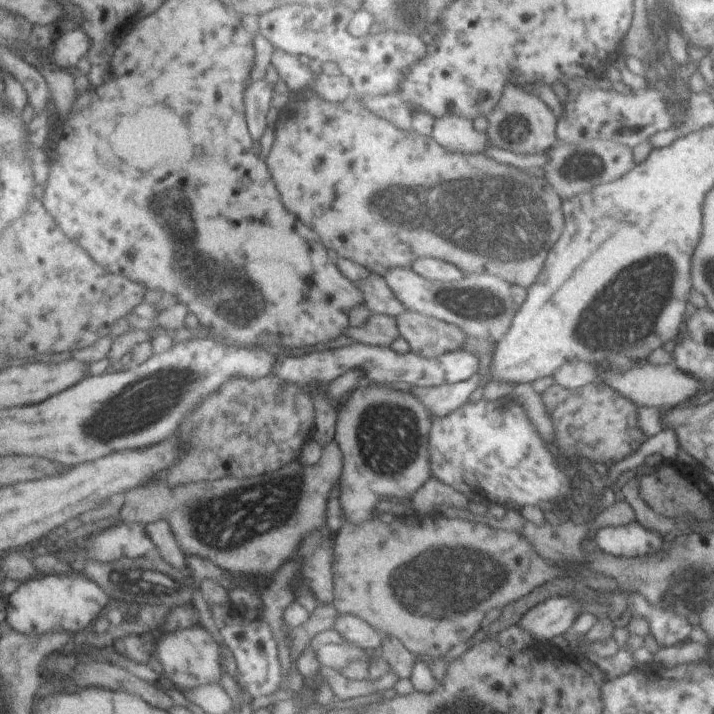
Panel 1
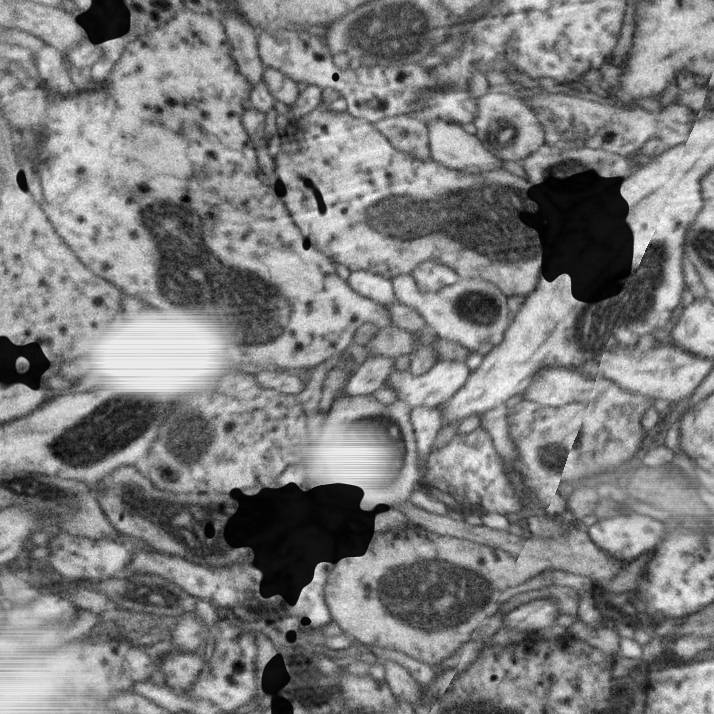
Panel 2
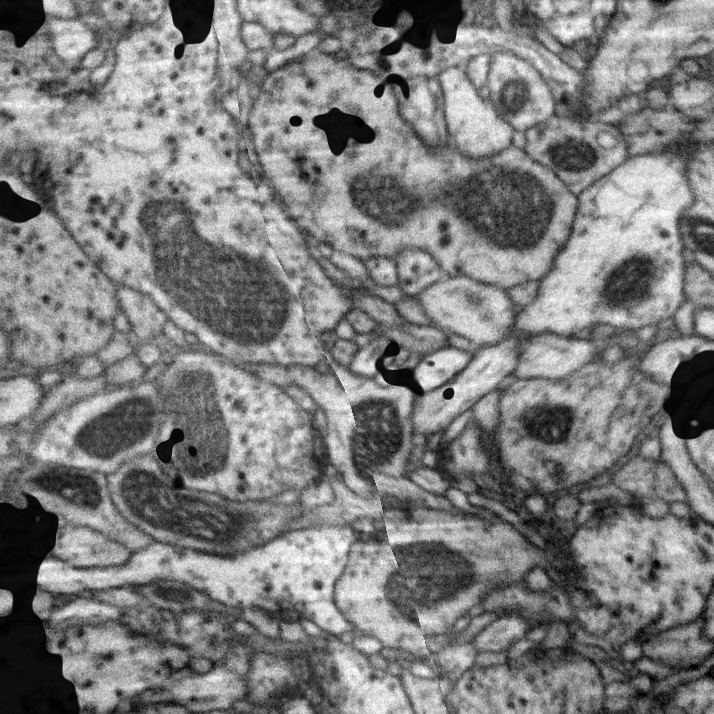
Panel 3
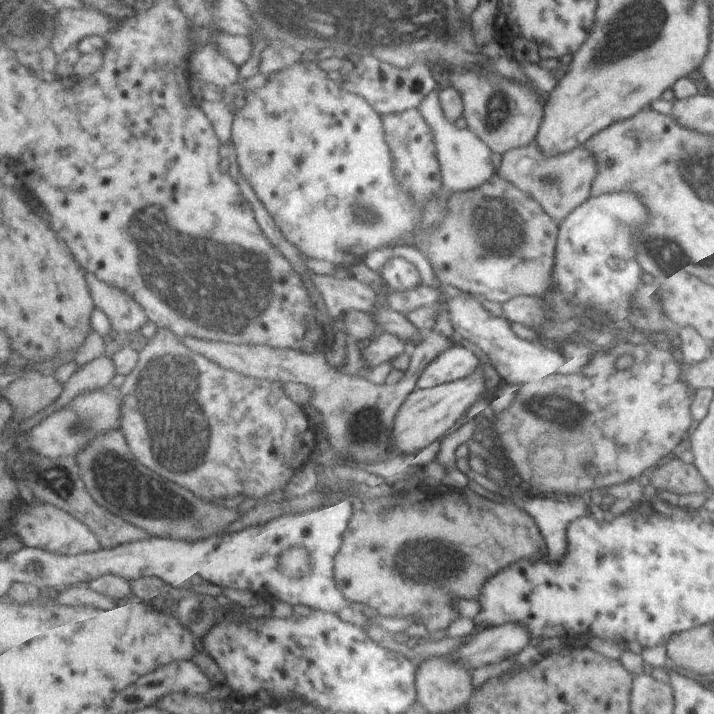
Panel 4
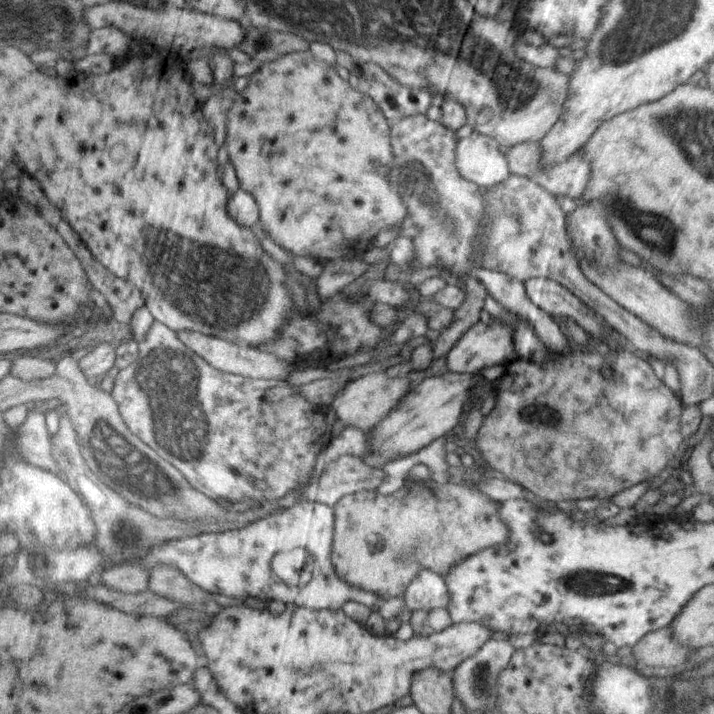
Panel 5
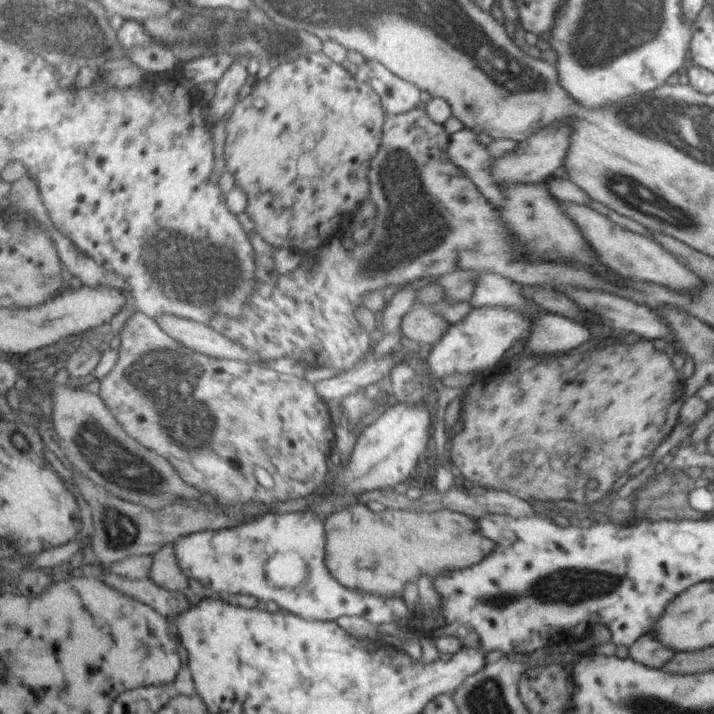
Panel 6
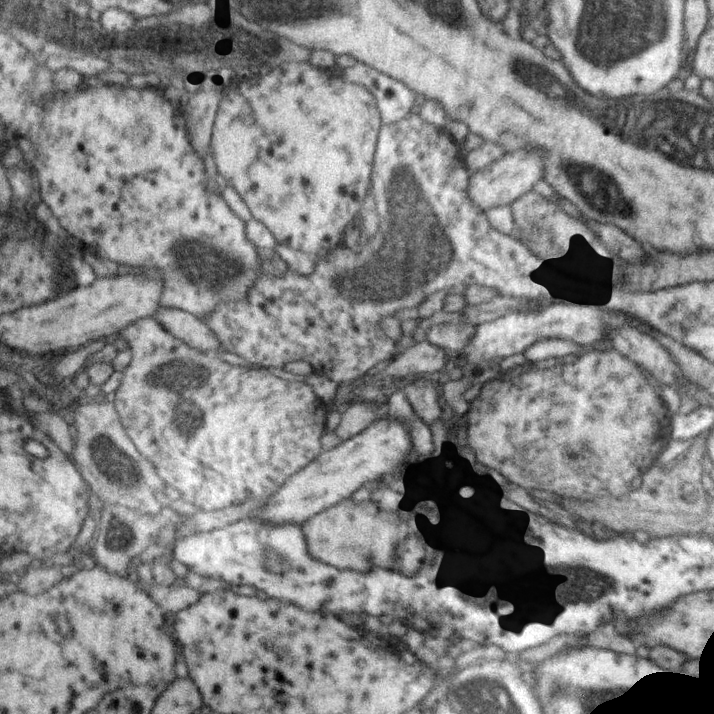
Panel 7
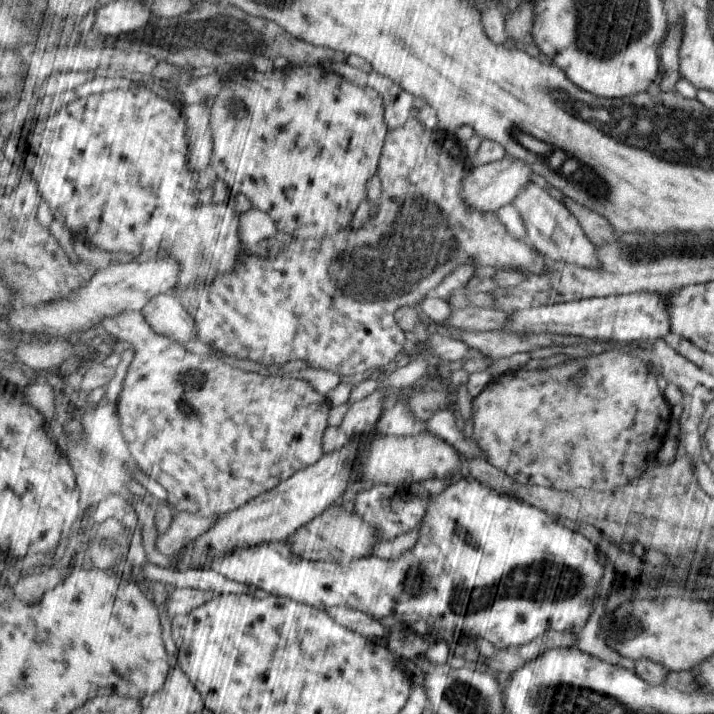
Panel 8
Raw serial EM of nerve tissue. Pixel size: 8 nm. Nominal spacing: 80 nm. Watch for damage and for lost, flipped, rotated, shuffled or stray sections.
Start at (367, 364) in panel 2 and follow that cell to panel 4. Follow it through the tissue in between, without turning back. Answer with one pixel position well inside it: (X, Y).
(385, 348)

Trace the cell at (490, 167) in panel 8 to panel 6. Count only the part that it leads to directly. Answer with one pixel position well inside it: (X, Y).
(536, 161)

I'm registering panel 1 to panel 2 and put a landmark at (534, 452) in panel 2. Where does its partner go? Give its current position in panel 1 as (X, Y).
(554, 429)

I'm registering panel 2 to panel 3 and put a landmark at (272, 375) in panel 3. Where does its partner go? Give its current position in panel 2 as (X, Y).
(271, 373)

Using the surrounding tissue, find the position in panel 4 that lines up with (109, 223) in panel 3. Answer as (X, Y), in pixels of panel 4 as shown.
(98, 224)

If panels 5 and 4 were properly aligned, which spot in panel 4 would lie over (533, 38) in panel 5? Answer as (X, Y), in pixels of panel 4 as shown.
(514, 40)

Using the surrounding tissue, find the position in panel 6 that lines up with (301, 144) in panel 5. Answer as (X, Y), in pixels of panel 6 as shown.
(304, 139)

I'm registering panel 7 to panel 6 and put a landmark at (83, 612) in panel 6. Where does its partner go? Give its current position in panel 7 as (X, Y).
(87, 608)

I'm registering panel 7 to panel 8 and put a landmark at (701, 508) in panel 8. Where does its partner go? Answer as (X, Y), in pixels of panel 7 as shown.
(703, 511)

